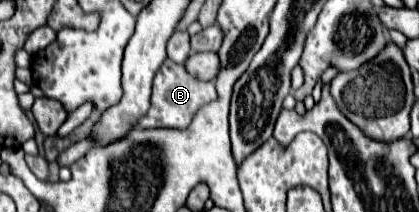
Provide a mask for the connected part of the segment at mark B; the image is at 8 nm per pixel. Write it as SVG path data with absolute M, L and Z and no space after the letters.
M165 60L161 64L161 70L157 70L153 80L153 96L151 96L151 108L149 114L139 120L137 126L141 128L187 128L197 114L197 110L209 102L217 100L215 82L203 82L197 80L187 72L183 64L175 64L173 60Z

